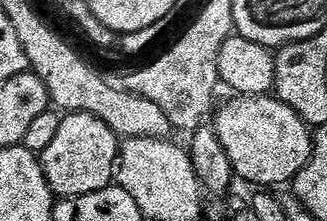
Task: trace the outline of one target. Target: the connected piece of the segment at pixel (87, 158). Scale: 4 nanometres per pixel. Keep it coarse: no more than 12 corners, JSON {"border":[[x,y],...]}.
{"border":[[66,114],[39,157],[62,199],[107,188],[118,134],[96,116]]}

